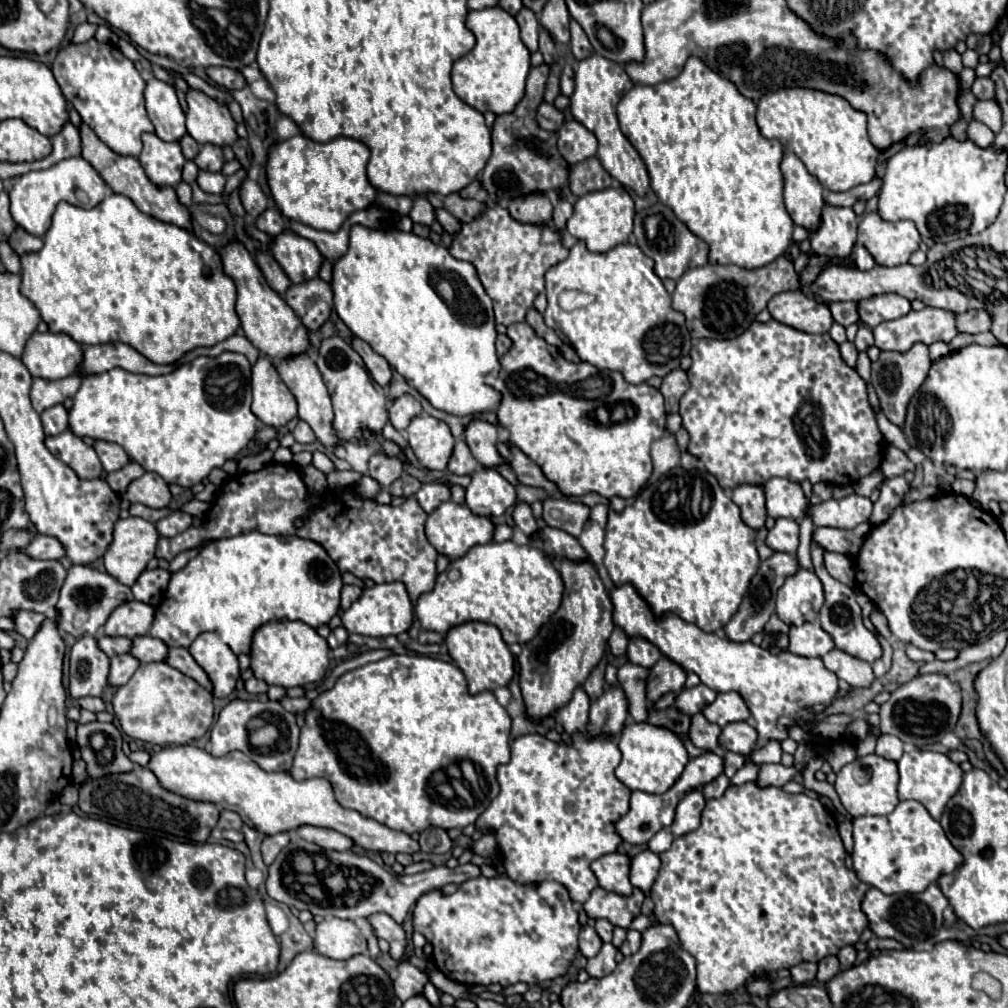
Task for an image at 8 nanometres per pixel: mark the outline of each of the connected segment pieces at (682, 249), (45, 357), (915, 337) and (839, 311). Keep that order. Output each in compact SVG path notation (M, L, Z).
M655 203L649 209L643 209L635 215L635 229L633 229L635 237L637 237L637 245L645 255L651 255L651 259L655 261L655 273L659 275L659 279L679 279L679 275L683 275L683 271L691 269L691 267L701 267L703 263L709 263L707 255L707 243L703 243L703 239L699 239L695 233L691 233L687 229L685 223L681 223L673 211L663 205L663 203Z
M33 333L23 351L23 365L33 377L63 379L77 371L83 351L69 335L63 333Z
M925 307L923 311L909 311L899 319L879 323L873 327L873 335L875 345L883 351L907 351L917 341L925 345L933 341L949 343L957 335L955 315L951 311Z
M829 303L829 309L833 313L833 319L837 323L841 323L843 327L851 325L851 323L859 323L859 315L857 315L857 303Z

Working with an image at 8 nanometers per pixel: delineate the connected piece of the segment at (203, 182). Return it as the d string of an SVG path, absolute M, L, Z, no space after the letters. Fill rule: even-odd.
M199 170L196 182L205 192L219 194L224 191L226 177L221 173Z

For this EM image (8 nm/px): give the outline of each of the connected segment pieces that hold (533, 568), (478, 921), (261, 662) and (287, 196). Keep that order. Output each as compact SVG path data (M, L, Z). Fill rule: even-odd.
M491 541L485 545L477 545L465 557L451 561L447 571L443 571L437 577L433 591L423 593L417 599L415 615L421 621L423 629L431 629L437 633L445 633L449 627L465 623L465 621L491 623L501 631L503 641L511 645L511 643L531 641L535 633L539 631L539 627L559 609L561 597L563 597L563 581L559 579L559 571L553 567L553 563L549 563L549 559L543 555L539 547L517 545L513 541L503 541L503 543ZM455 571L459 571L459 577L451 579L449 575L453 575Z
M477 877L463 883L453 895L429 891L421 895L413 909L413 929L433 945L431 961L449 979L463 985L515 985L519 981L539 985L563 975L577 953L577 933L581 929L577 911L567 889L559 883L519 885L509 877Z
M269 621L255 631L249 657L257 679L289 689L315 683L317 679L323 681L329 667L329 645L313 627L301 621Z
M295 135L275 143L267 153L267 185L285 219L319 231L337 231L351 213L369 207L377 195L375 187L367 181L367 161L369 149L361 141L337 137L329 143L317 143Z

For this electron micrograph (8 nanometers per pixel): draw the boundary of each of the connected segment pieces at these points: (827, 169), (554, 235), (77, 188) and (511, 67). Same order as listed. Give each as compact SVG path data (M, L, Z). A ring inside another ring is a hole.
M791 87L779 89L775 93L763 95L757 105L757 125L763 137L781 141L783 147L791 149L807 167L807 171L817 177L817 181L827 187L829 191L849 191L861 183L869 183L875 175L879 151L873 147L867 135L867 115L863 111L855 111L843 97L823 93L817 89L805 87Z
M491 207L473 223L463 225L461 233L453 237L451 255L475 265L479 281L493 299L495 323L507 327L525 321L527 311L533 309L535 297L545 291L545 273L567 257L567 249L563 247L563 235L553 227L523 225L517 223L507 209Z
M69 157L69 159L63 159L49 169L29 171L29 173L21 175L9 191L11 215L13 215L15 223L35 237L41 237L49 231L51 215L53 215L55 205L59 201L67 201L75 207L89 207L91 209L91 207L99 205L107 195L109 195L107 183L103 183L101 175L83 157Z
M489 7L481 11L469 11L467 29L475 35L475 47L461 59L453 63L453 91L467 105L477 111L493 111L495 115L511 113L523 99L525 79L529 75L531 53L519 39L519 25L515 17L499 7Z

